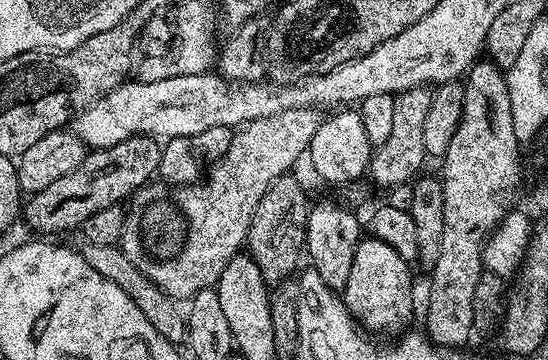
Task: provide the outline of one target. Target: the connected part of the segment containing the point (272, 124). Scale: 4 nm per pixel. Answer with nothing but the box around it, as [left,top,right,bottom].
[119,107,321,299]

